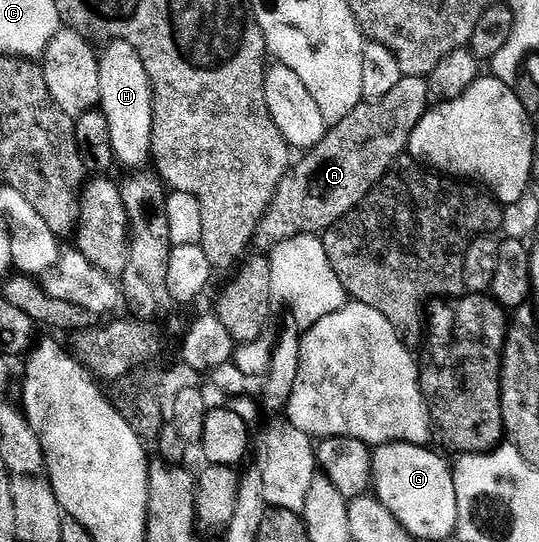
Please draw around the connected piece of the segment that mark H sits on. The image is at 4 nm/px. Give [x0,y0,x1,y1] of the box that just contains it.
[98,40,152,168]

